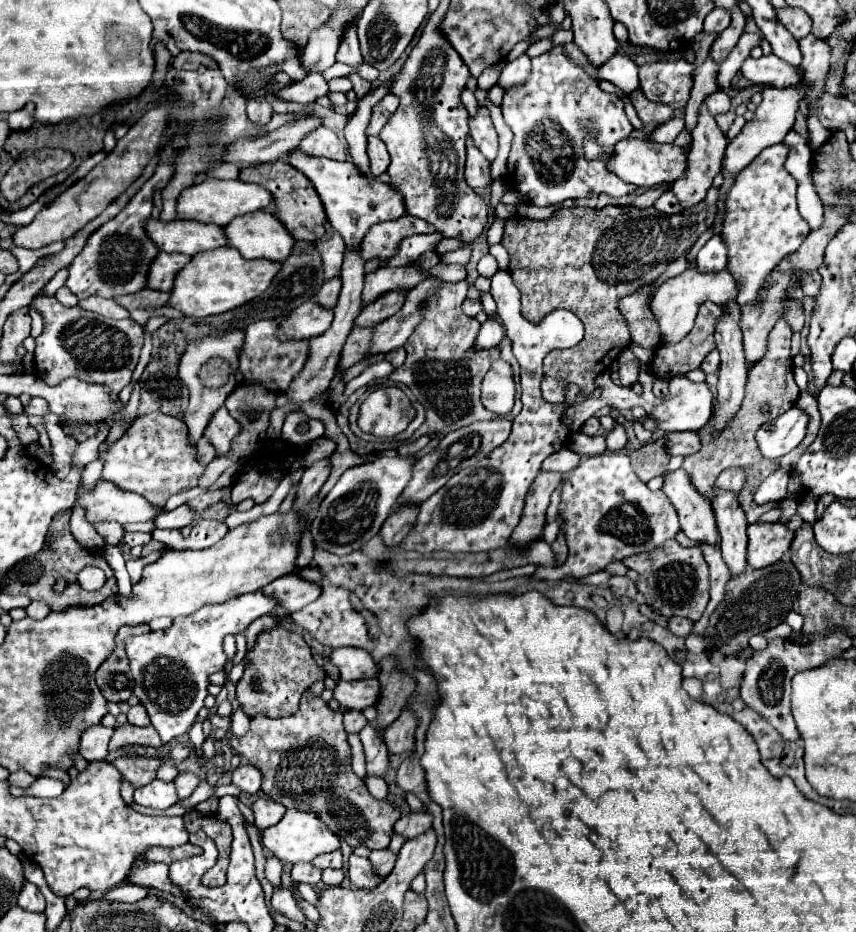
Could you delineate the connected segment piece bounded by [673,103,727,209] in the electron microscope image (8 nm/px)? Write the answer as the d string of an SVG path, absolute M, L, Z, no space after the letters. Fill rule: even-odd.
M705 103L699 109L699 121L697 121L697 127L693 129L691 137L693 137L693 143L691 143L691 151L689 151L689 169L685 171L685 177L681 177L681 181L673 183L673 193L677 195L683 209L691 209L693 205L697 205L699 201L705 199L713 177L721 171L723 151L727 147L727 139L719 131L719 127L715 123L715 117L709 113Z

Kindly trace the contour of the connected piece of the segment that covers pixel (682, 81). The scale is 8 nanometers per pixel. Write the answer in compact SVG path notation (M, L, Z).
M687 61L677 63L651 63L639 69L641 91L651 101L663 101L675 109L685 107L691 91L693 65Z

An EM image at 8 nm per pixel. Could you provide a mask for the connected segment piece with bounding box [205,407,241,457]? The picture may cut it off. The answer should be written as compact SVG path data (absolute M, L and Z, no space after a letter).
M221 407L209 421L207 429L205 429L205 437L209 439L209 443L215 447L217 457L227 455L231 449L231 441L233 437L241 433L241 425L227 413L225 407Z

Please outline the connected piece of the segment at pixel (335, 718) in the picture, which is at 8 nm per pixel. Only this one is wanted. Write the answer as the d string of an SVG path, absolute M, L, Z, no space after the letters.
M303 695L297 713L281 719L269 719L265 715L257 715L251 719L251 729L241 739L233 737L231 747L237 755L241 755L247 763L257 767L263 775L261 791L281 803L287 809L309 811L315 813L333 833L341 835L339 839L347 841L351 847L365 845L369 849L387 849L393 833L393 823L399 819L399 809L391 801L379 801L369 791L363 779L359 779L351 771L351 747L347 743L347 733L343 729L341 713L331 711L321 697Z

